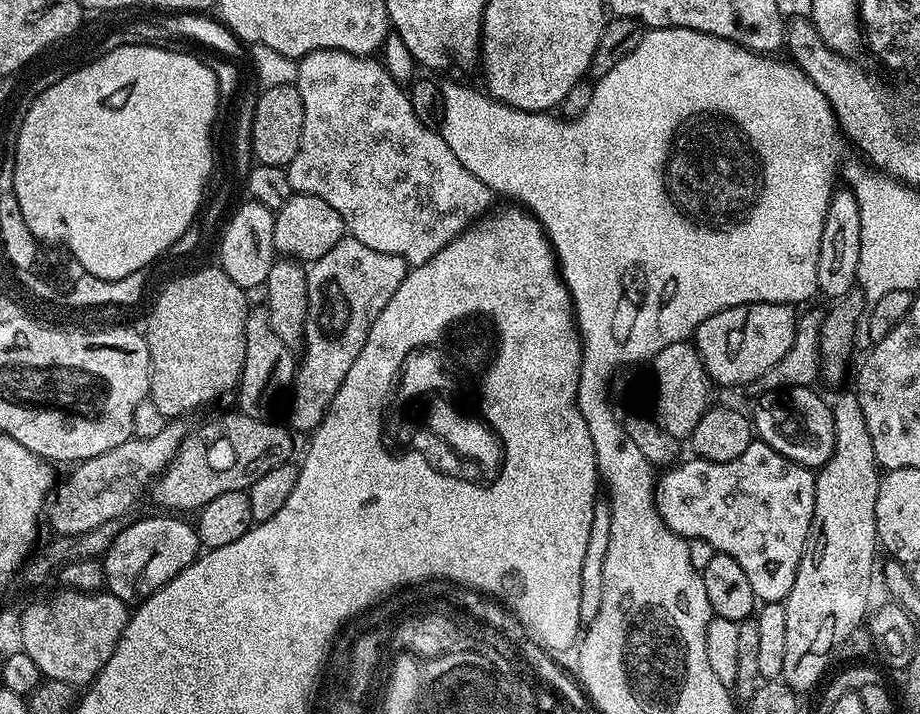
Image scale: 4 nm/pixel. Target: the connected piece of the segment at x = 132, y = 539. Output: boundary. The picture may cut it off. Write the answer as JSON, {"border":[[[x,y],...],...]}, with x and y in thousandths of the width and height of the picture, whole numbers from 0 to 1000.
{"border":[[[191,720],[157,723],[153,728],[136,732],[134,742],[124,754],[120,770],[111,782],[113,815],[116,828],[123,829],[129,840],[143,849],[167,832],[185,810],[189,810],[202,793],[218,777],[217,749],[203,727]]]}

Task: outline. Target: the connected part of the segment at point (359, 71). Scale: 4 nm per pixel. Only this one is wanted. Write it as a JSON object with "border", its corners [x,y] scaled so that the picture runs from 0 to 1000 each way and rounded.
{"border":[[[341,70],[337,76],[327,78],[322,91],[322,111],[320,113],[324,132],[328,132],[328,148],[330,150],[330,169],[328,171],[328,193],[324,199],[324,216],[311,231],[315,261],[318,270],[327,275],[345,275],[350,277],[358,289],[363,289],[372,305],[377,329],[384,336],[393,339],[393,345],[402,345],[402,350],[415,350],[415,356],[428,356],[437,361],[446,373],[462,370],[476,350],[485,346],[496,331],[501,331],[508,319],[513,318],[518,308],[523,307],[536,290],[537,270],[498,221],[493,221],[493,210],[485,204],[482,190],[472,179],[459,176],[454,171],[454,160],[450,160],[450,148],[446,148],[446,137],[442,127],[409,85],[404,78],[386,78],[372,70]]]}

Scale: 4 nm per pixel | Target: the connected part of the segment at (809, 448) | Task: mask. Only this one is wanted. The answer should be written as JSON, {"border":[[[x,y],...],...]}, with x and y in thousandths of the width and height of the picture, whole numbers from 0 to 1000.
{"border":[[[859,542],[848,543],[841,549],[833,549],[821,556],[820,563],[822,567],[818,569],[817,577],[815,576],[815,587],[817,590],[817,598],[821,609],[825,612],[829,620],[836,622],[841,630],[846,630],[846,636],[850,636],[857,644],[863,646],[864,650],[870,650],[874,655],[882,655],[884,658],[890,658],[895,655],[897,647],[907,636],[907,585],[904,584],[904,566],[901,562],[896,562],[889,550],[886,549],[886,542]]]}

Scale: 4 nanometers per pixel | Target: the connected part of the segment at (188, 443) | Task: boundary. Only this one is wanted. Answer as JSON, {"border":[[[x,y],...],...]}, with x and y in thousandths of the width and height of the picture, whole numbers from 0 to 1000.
{"border":[[[252,574],[252,577],[243,577],[240,583],[235,583],[232,588],[226,588],[223,591],[218,599],[213,599],[201,609],[200,616],[196,620],[196,627],[189,636],[189,641],[185,646],[178,655],[177,661],[165,674],[163,679],[163,695],[166,695],[172,704],[175,706],[175,713],[186,714],[191,720],[204,720],[200,717],[212,718],[214,714],[222,711],[224,703],[233,703],[233,697],[237,697],[237,692],[246,692],[247,689],[263,689],[274,682],[276,675],[280,675],[280,669],[285,669],[285,664],[289,664],[289,658],[298,658],[298,653],[307,653],[308,650],[314,648],[318,643],[317,640],[317,615],[320,615],[318,606],[314,604],[308,592],[295,594],[295,587],[274,585],[267,580],[261,577],[260,574]]]}

